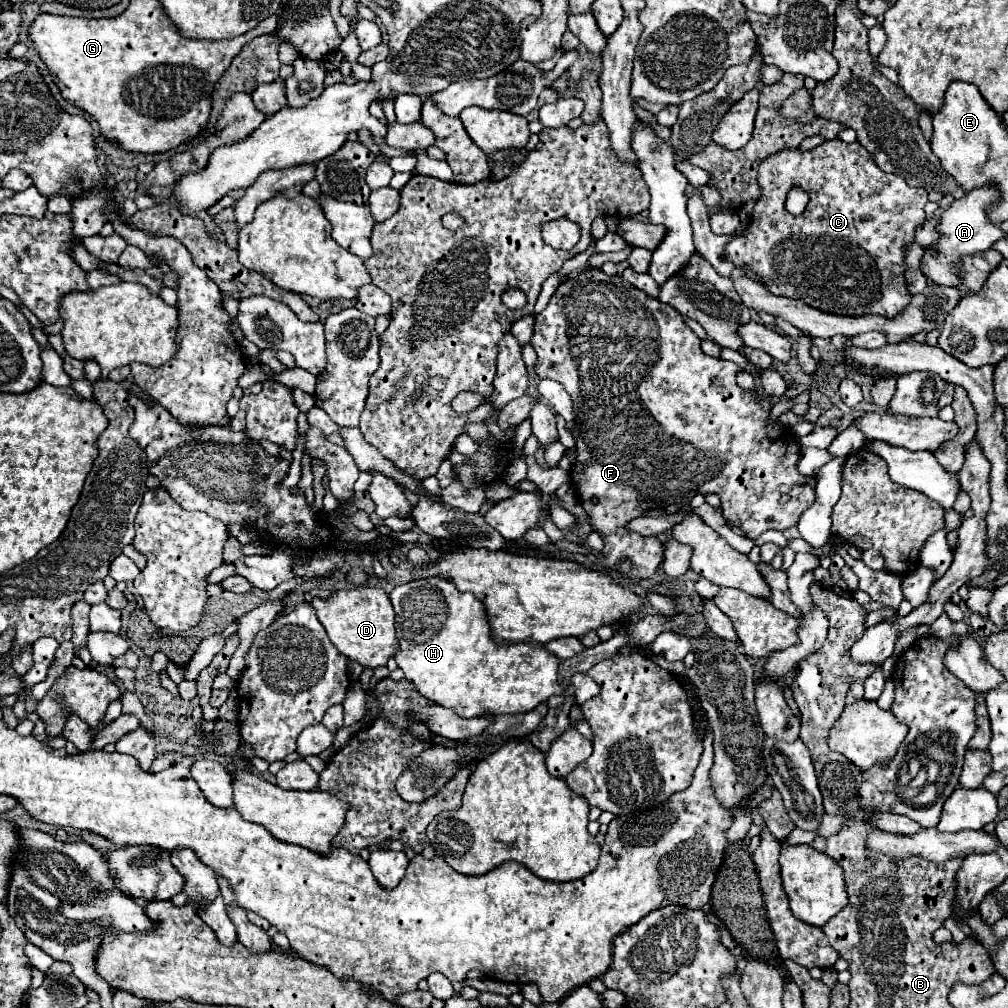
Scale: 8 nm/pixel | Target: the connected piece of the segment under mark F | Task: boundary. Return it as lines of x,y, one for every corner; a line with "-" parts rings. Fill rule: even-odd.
584,272
578,276
576,282
562,282
560,290
564,292
564,284
566,284
566,294
556,294
550,298
548,306
536,316
536,326
534,326
534,334
532,334
532,346
538,354
538,362
534,366
536,374
540,378
548,378
548,380
556,380
564,386
564,390
570,394
572,402
574,402
574,428
572,434
576,438
576,462
570,468
570,484
574,486
576,496
582,500
582,508
586,510
586,514
590,516
590,524
594,526
594,530
602,536
604,540
604,548
602,548
602,560
604,560
604,568
606,570
616,570
616,564
620,560
630,560
632,562
632,570
628,574
620,576
624,580
632,580
632,582
640,582
646,578
652,578
658,570
658,566
662,564
662,552
664,552
664,544
654,536
654,538
646,538
642,534
630,532
626,526
630,520
644,516
648,510
652,508
664,508
670,504
688,504
696,494
708,494
708,492
716,492
722,498
722,506
724,506
724,518
740,528
744,532
744,536
748,538
758,538
762,532
766,530
788,530
792,526
798,524
800,514
814,502
816,498
816,476
802,476
798,472
798,460
800,460
800,444
798,438
782,424
770,424
768,416
772,410
770,400
760,398
758,392
754,390
742,390
736,384
736,374
742,370
738,364
734,362
726,362
726,360
718,360
712,356
706,356
700,348
700,338
686,326
686,322
682,320
682,316
668,308
668,304
660,304
660,300
648,298
642,290
634,288
632,284
628,284
628,280
624,280
622,276
606,276
606,274
598,274
592,276
592,272
-
592,496
598,496
598,504
592,504
-
782,496
788,496
788,502
780,502

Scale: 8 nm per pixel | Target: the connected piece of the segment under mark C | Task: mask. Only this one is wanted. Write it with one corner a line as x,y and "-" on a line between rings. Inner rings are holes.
826,140
808,152
784,150
772,154
760,164
758,182
762,196
754,206
752,222
742,234
726,244
722,252
726,260
736,268
748,268
748,272
752,272
772,294
802,300
824,312
848,316
882,314
892,318
908,306
910,292
904,280
904,258
906,248
914,242
914,230
926,218
924,188
912,188
904,178
882,172
868,150
860,148
856,142
846,144
842,140
-
796,184
810,196
800,216
792,216
784,206
788,190

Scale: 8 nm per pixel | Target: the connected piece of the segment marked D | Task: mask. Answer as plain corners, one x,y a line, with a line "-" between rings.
358,586
358,588
338,590
324,600
314,598
312,606
316,608
318,620
326,628
330,642
348,660
354,660
364,668
378,668
386,666
388,658
396,654
398,640
394,630
394,610
388,594
382,588

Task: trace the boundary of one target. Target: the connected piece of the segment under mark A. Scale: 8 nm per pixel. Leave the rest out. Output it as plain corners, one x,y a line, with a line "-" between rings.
990,186
978,188
974,192
964,194
960,200
956,200
950,208
944,210
942,214
942,224
940,224
940,232
942,232
942,240
938,242
938,246
934,250
926,250
924,258
922,258
922,270
928,278
934,280
934,284
938,286
952,286
956,288
960,284
958,278
958,268
960,268
960,256
966,254
978,254
984,252
988,248
992,248
992,244
1000,238
1004,238
1006,234
1000,230
1000,226
990,224
988,216
986,216
986,206
994,204
996,198
996,190

